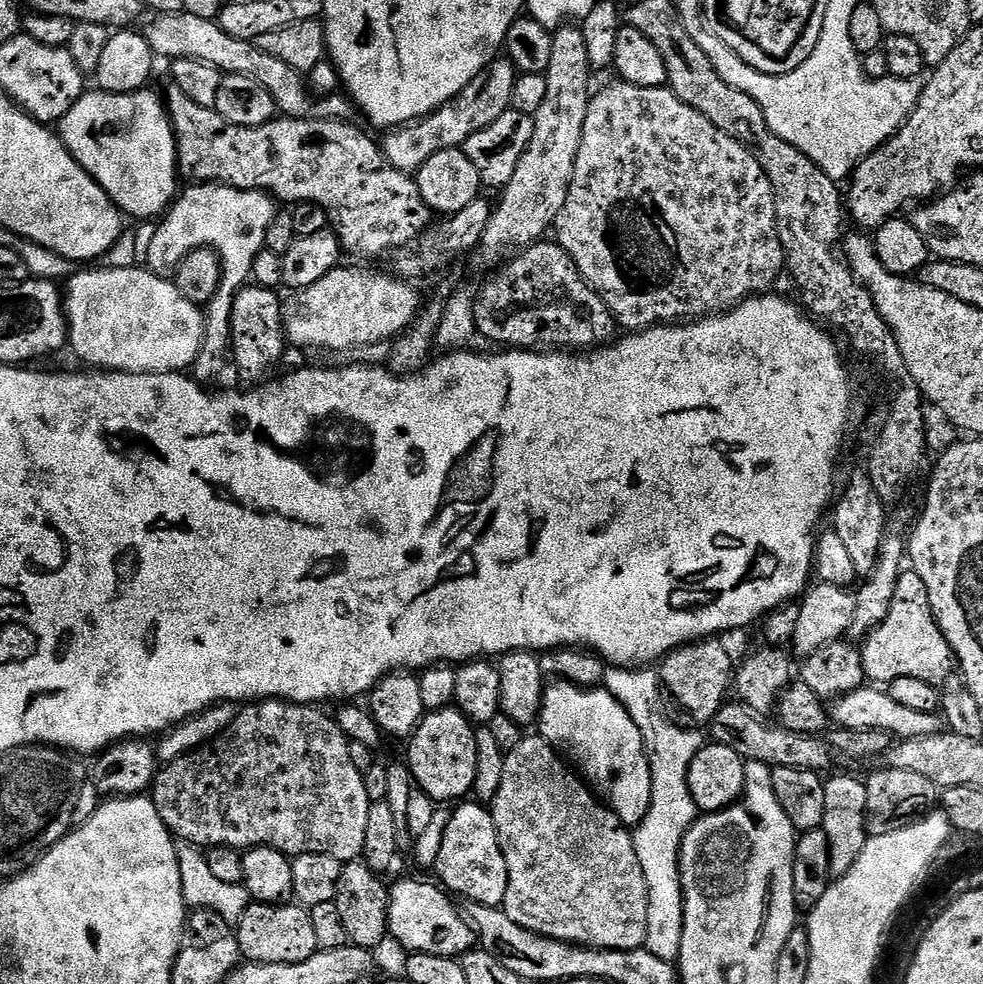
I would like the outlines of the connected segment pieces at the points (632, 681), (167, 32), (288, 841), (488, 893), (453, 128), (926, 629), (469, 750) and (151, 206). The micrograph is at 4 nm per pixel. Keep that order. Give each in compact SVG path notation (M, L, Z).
M615 666L607 669L603 687L610 693L618 703L630 714L634 726L642 734L644 750L648 754L648 765L652 767L651 804L645 818L635 829L632 837L632 844L636 847L638 862L642 866L644 881L648 887L648 929L644 935L643 947L653 952L658 959L665 962L672 962L680 954L680 931L684 925L684 891L680 887L680 874L678 855L680 842L687 831L689 824L697 819L698 809L693 802L687 786L687 771L690 768L691 760L694 759L700 748L704 747L706 740L699 736L692 728L683 728L675 719L667 720L662 713L656 709L656 696L658 700L658 676L652 670L633 670L631 668L617 668Z
M182 12L160 14L155 18L157 20L149 26L146 38L151 45L162 47L162 52L168 56L167 58L199 60L223 73L230 72L228 74L231 77L243 78L255 85L257 89L263 90L265 93L268 91L267 95L270 97L271 103L280 111L277 113L283 114L285 117L300 118L307 113L304 111L308 108L309 89L306 87L305 77L292 69L286 61L258 50L256 43L251 40L237 39L226 30L222 30L222 26L216 20L199 20L196 24L198 27L196 32L178 34L176 29L179 28L183 20L186 20Z
M270 700L267 702L256 702L243 710L237 711L232 717L232 723L212 739L208 740L198 748L178 757L176 760L167 761L157 771L152 780L150 799L153 808L160 816L165 828L172 833L177 841L188 846L195 846L200 850L212 848L233 848L235 850L259 850L270 848L288 858L297 856L322 856L331 858L333 861L347 862L357 859L364 847L364 826L367 822L367 814L370 801L364 791L364 773L359 772L354 765L345 757L342 751L342 740L337 735L338 728L331 719L323 716L323 711L312 706L289 704L283 700Z
M472 804L468 808L468 816L472 820L466 821L465 824L449 823L448 829L442 834L442 846L438 850L434 869L434 875L437 876L435 879L453 897L465 896L472 904L481 904L487 908L500 908L506 898L508 885L506 858L502 858L500 846L496 843L493 833L487 827L484 829L476 821L482 819L483 816L485 819L485 809L483 812L478 805Z
M487 71L479 72L474 82L470 82L470 86L466 86L464 91L459 92L448 104L442 105L437 112L431 112L424 119L399 130L389 131L385 135L388 137L384 144L382 143L382 151L391 168L415 174L426 161L439 152L451 148L463 149L464 143L474 134L478 134L478 130L486 130L490 122L498 122L498 118L502 118L502 114L509 111L512 90L508 86L503 88L498 77L488 75Z
M911 570L901 571L896 582L892 604L889 605L884 620L876 628L873 628L863 641L862 647L859 649L860 661L864 667L865 677L873 685L887 686L893 684L898 678L916 678L927 684L936 684L940 682L943 676L948 676L951 672L954 672L952 650L948 647L947 640L940 635L936 620L932 616L930 600L923 586L922 578L918 578L916 572Z
M451 707L432 710L415 725L416 733L408 744L406 767L415 785L421 787L430 799L437 800L440 806L462 799L475 786L476 771L482 768L482 761L476 753L476 737L463 726L459 711Z
M148 90L135 93L92 92L77 104L75 101L58 122L59 143L95 181L99 191L117 209L121 208L119 211L125 217L133 216L136 220L159 217L177 195L177 137L171 118L169 120L161 104Z

